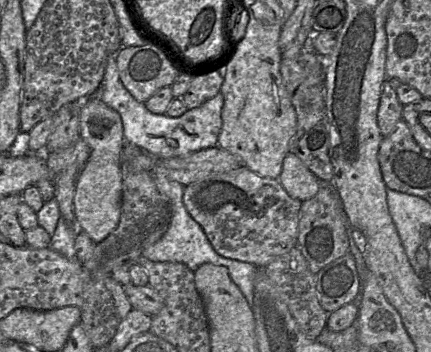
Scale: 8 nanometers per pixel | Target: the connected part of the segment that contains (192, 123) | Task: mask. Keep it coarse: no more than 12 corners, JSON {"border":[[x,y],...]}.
{"border":[[110,55],[98,96],[126,142],[153,157],[218,146],[221,92],[179,117],[153,114]]}

